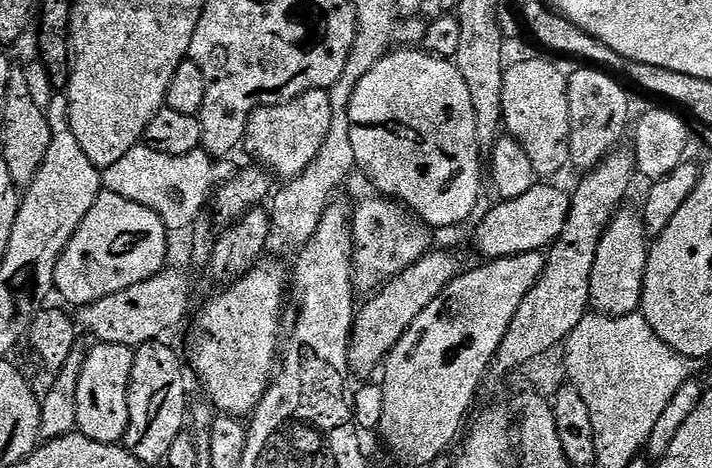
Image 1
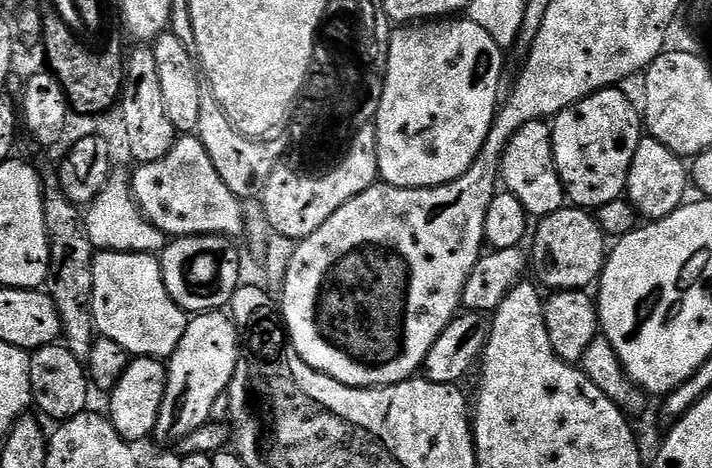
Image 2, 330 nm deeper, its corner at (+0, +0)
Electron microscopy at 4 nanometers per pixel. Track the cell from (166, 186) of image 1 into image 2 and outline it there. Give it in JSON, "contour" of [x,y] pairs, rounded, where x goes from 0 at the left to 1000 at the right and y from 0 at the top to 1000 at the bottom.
{"contour":[[[159,365],[152,393],[122,438],[118,462],[121,500],[126,500],[131,532],[142,538],[206,538],[223,543],[229,538],[233,506],[222,494],[206,466],[198,457],[190,423],[185,421],[185,395],[181,370]]]}

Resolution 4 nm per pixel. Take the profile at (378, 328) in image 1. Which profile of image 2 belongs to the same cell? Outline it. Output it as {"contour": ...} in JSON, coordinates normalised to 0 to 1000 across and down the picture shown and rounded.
{"contour":[[[794,440],[763,464],[754,479],[758,481],[754,487],[751,481],[744,504],[744,581],[754,590],[751,596],[765,618],[788,624],[820,620],[827,613],[824,607],[836,609],[844,596],[851,553],[851,506],[827,447]]]}

